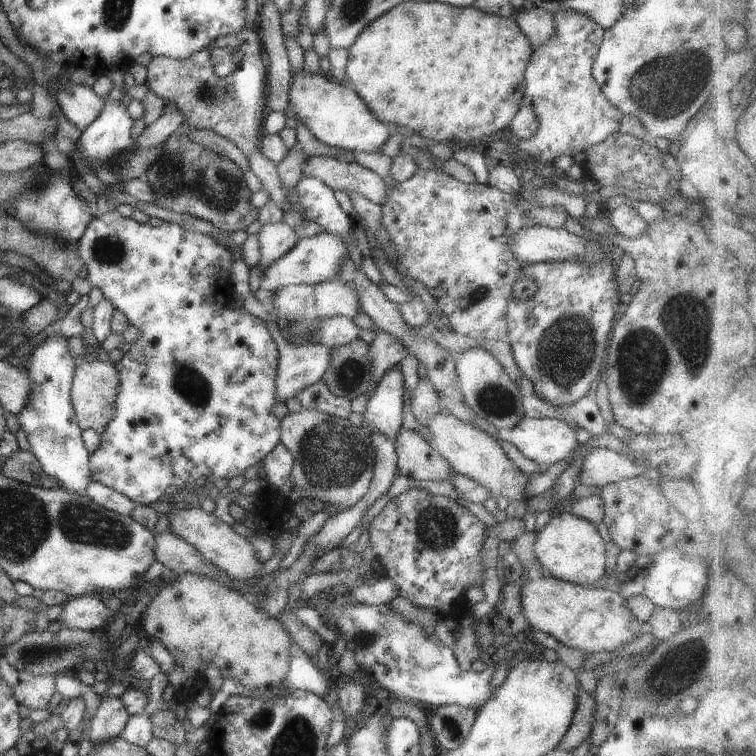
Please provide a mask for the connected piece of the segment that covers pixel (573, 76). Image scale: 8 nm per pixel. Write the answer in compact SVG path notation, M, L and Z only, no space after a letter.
M561 11L554 14L553 18L557 26L555 38L547 41L547 44L541 48L533 50L525 73L524 102L531 104L537 116L539 128L531 138L522 139L516 147L519 150L518 154L524 157L532 156L544 166L560 156L577 158L588 148L601 144L608 136L619 132L622 119L625 117L606 99L593 76L595 58L603 42L605 29L598 26L588 16L576 12Z

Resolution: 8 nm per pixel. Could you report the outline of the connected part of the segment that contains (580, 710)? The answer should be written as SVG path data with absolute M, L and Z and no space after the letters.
M579 684L577 691L577 706L571 726L559 743L559 748L566 751L574 751L576 748L591 736L595 724L595 711L597 703L589 693Z

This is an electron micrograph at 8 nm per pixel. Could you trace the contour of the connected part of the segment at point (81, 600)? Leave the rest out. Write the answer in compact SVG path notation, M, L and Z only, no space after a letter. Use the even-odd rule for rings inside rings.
M90 595L69 598L63 605L58 619L68 629L106 630L108 620L114 615L100 600Z

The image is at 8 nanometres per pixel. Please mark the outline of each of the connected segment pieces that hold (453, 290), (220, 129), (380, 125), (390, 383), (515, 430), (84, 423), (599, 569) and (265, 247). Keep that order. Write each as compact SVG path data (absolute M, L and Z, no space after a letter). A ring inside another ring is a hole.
M422 170L398 183L389 192L389 200L381 206L381 220L396 245L398 272L425 284L438 300L438 310L449 318L452 330L460 335L480 340L506 339L507 305L511 300L512 286L523 265L514 259L509 250L509 239L517 228L532 226L517 206L516 196L501 192L489 185L465 184L442 170Z
M244 28L242 31L219 37L212 48L196 52L185 60L169 57L152 57L148 69L147 86L165 104L174 104L183 115L184 124L194 129L210 129L232 141L250 161L249 170L262 181L263 190L270 193L270 199L279 204L283 212L292 210L287 194L282 187L277 164L268 160L259 150L266 116L267 66L264 65L264 48L257 29ZM214 47L234 48L242 54L238 68L228 77L218 77L210 63Z
M293 74L289 98L291 106L285 116L292 117L295 114L319 142L342 151L378 153L398 127L396 124L380 121L346 82L328 80L323 74Z
M400 366L390 368L377 386L364 410L362 427L379 431L394 441L403 426L404 418L405 380Z
M523 417L501 435L525 458L542 466L564 461L580 445L576 429L560 419Z
M84 357L78 361L72 382L71 400L75 420L82 431L93 429L100 436L104 433L115 414L118 390L119 373L114 363L102 362L95 357Z
M552 514L550 522L538 533L534 554L545 574L562 581L590 587L606 575L605 542L597 526L572 514Z
M284 222L266 224L258 234L262 258L256 267L250 269L250 285L259 289L263 278L263 269L285 256L299 242L298 234Z

